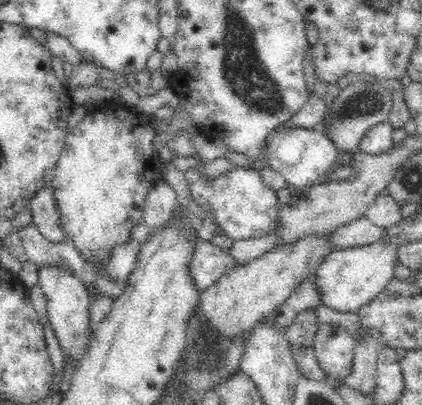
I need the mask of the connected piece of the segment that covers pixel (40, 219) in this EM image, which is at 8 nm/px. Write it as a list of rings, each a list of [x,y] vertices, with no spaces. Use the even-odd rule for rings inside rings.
[[[45,186],[28,201],[32,213],[32,222],[46,240],[50,242],[64,241],[64,232],[61,232],[60,217],[52,198],[52,189]]]

